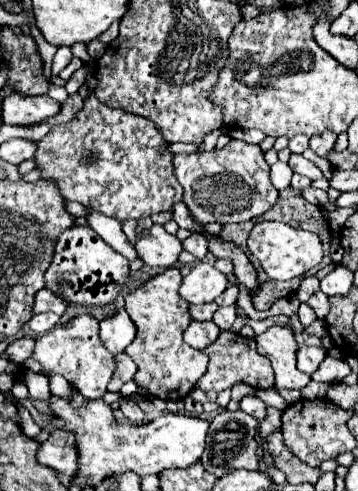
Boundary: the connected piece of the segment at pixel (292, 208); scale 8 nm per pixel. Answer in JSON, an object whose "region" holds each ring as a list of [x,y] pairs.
{"region":[[[291,186],[279,192],[279,200],[275,202],[275,206],[269,208],[259,220],[279,220],[301,230],[311,230],[321,238],[323,244],[331,238],[329,224],[323,212],[317,206],[309,204],[301,196],[301,192]]]}

